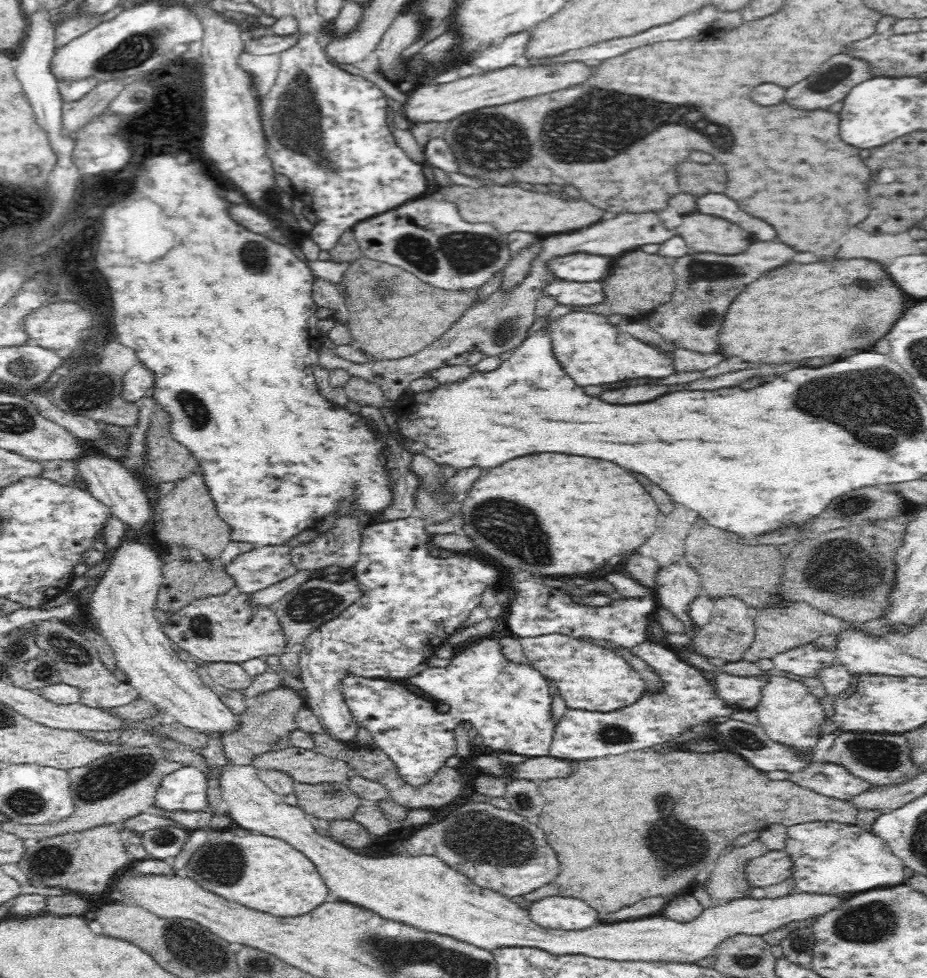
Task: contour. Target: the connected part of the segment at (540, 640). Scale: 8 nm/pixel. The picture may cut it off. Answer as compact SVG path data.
M556 633L521 637L521 641L527 661L556 683L560 697L572 711L616 712L632 707L646 695L647 686L637 670L602 646Z

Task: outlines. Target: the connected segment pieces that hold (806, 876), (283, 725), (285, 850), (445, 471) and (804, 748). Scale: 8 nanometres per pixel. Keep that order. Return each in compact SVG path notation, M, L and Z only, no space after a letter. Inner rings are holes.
M804 821L788 826L782 852L792 869L795 892L806 895L851 896L888 884L900 884L905 878L903 863L884 840L855 825Z
M284 686L260 694L254 700L248 700L248 706L244 708L242 714L238 714L239 730L235 734L218 739L224 759L232 766L248 766L253 764L256 757L293 747L290 733L299 728L295 720L298 712L304 708L306 704L302 698L294 690Z
M232 830L209 834L207 840L186 862L183 874L218 896L224 896L253 911L268 913L281 919L308 914L310 910L324 904L328 898L328 888L324 886L318 870L302 852L285 840L256 832L247 832L244 836L234 834Z
M414 452L412 460L408 464L408 470L418 478L418 482L413 485L413 516L420 519L424 526L439 525L452 520L456 514L450 511L450 504L454 504L455 496L452 494L451 488L444 484L444 480L452 478L456 474L456 468L452 468L448 464L438 464L432 458L428 458L420 452Z
M779 673L771 674L770 684L764 688L764 696L756 706L758 725L764 729L770 740L795 752L795 760L806 761L820 737L819 726L826 720L821 703L808 692L807 686L797 677Z

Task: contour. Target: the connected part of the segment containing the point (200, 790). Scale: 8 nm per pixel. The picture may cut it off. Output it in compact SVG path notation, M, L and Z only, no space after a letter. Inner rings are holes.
M180 765L178 770L161 780L150 811L158 814L170 814L174 811L188 814L209 810L206 781L202 768L196 765Z

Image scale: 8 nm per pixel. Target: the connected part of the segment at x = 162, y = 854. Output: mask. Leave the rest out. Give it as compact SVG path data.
M161 827L148 829L140 835L145 854L155 859L171 860L180 852L189 832L184 831L184 828Z

